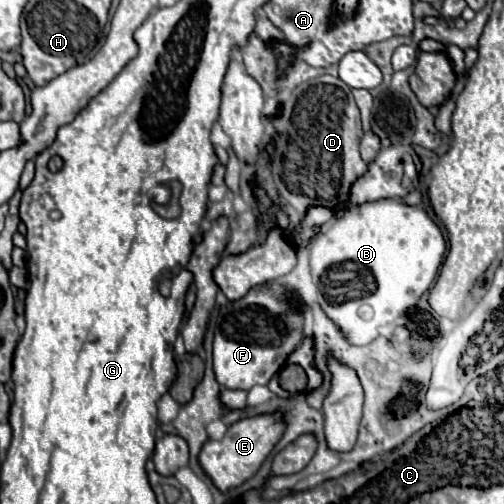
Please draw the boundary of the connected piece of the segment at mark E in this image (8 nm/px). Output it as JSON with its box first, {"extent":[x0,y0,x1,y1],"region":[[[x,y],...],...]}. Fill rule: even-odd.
{"extent":[199,414,285,492],"region":[[[261,414],[253,418],[243,418],[227,428],[227,434],[221,440],[207,440],[199,452],[199,464],[203,472],[211,478],[217,490],[227,492],[231,488],[247,482],[269,456],[277,440],[285,430],[281,414]]]}

